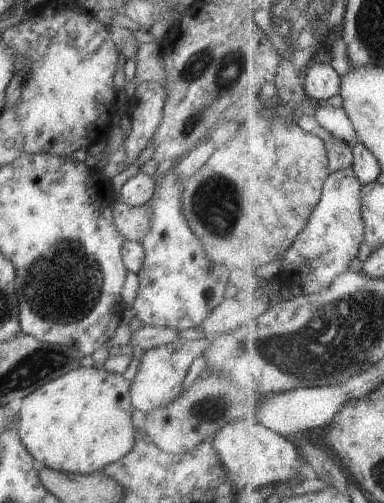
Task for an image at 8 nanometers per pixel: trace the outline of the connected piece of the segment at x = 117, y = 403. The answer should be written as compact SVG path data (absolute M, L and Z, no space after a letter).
M85 363L55 380L46 382L17 403L18 437L38 466L71 474L86 475L97 471L123 456L133 444L131 423L130 382L119 373Z

